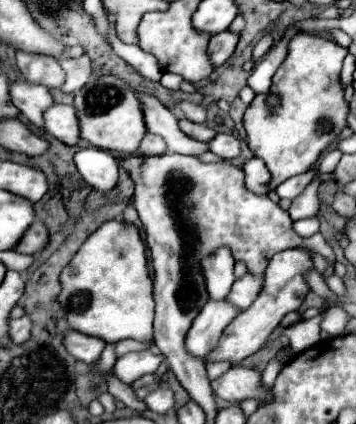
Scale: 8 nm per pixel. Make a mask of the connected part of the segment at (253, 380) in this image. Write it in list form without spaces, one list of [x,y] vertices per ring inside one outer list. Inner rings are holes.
[[[233,366],[223,376],[211,382],[215,396],[229,400],[229,402],[241,402],[247,398],[261,398],[263,404],[271,400],[271,392],[263,386],[261,374],[253,368],[245,366]]]

